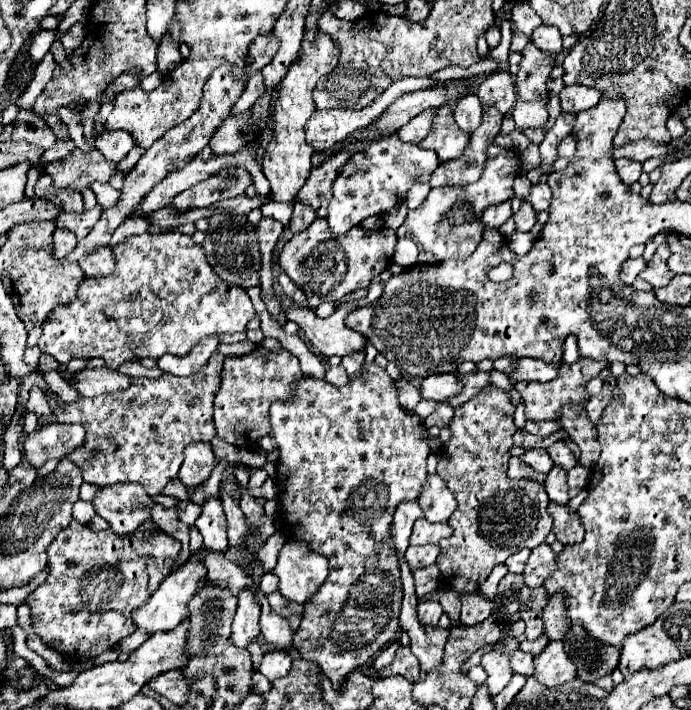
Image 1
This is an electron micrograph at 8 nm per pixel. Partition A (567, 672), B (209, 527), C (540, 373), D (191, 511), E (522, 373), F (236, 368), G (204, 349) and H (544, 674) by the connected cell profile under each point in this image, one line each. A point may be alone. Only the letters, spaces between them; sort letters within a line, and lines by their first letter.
A H
B
C E
D
F
G

